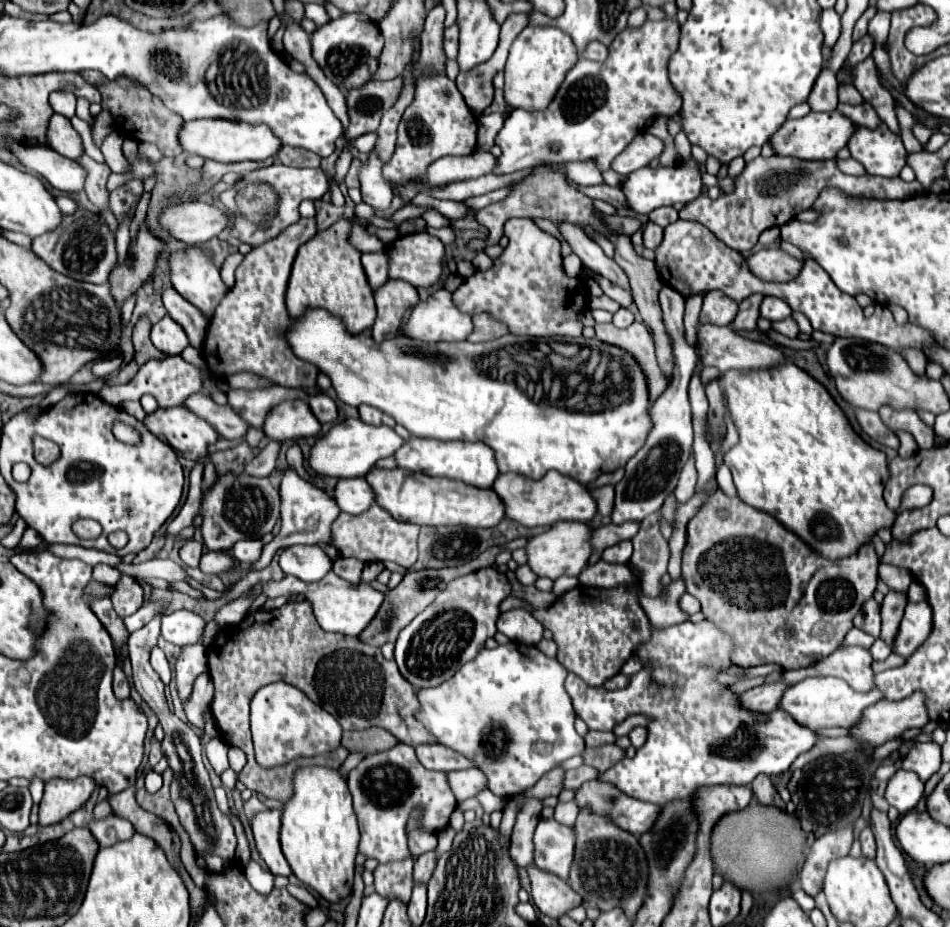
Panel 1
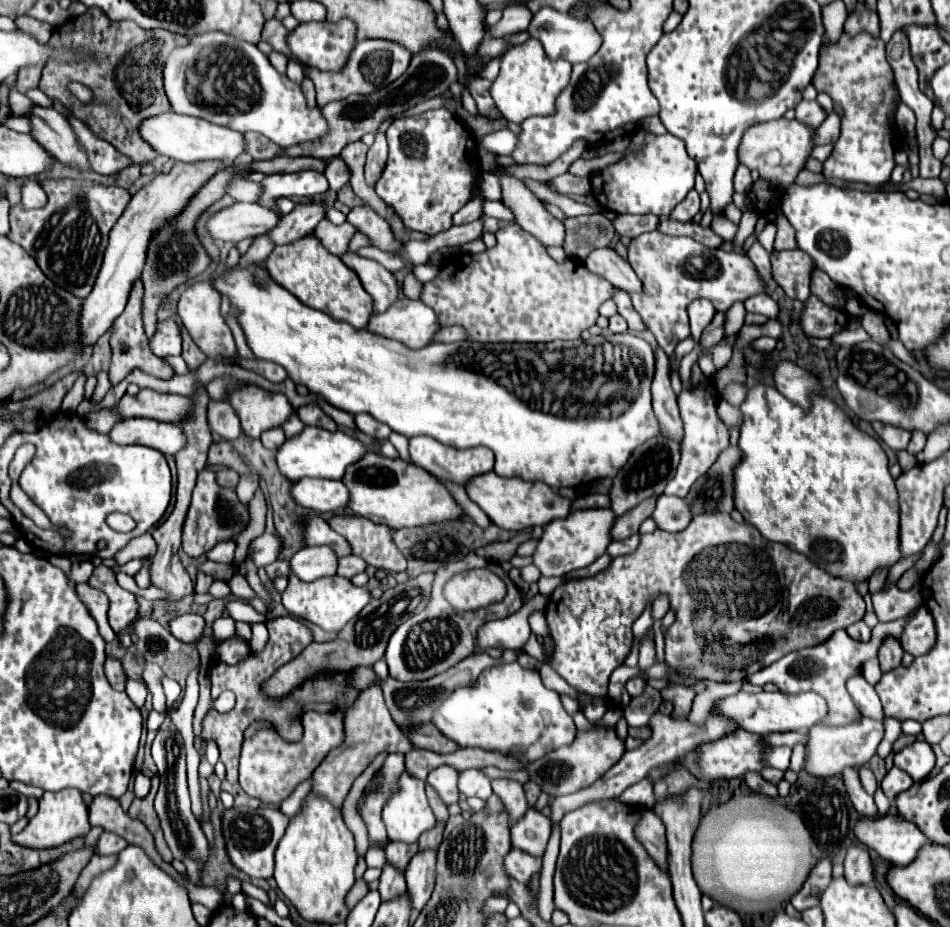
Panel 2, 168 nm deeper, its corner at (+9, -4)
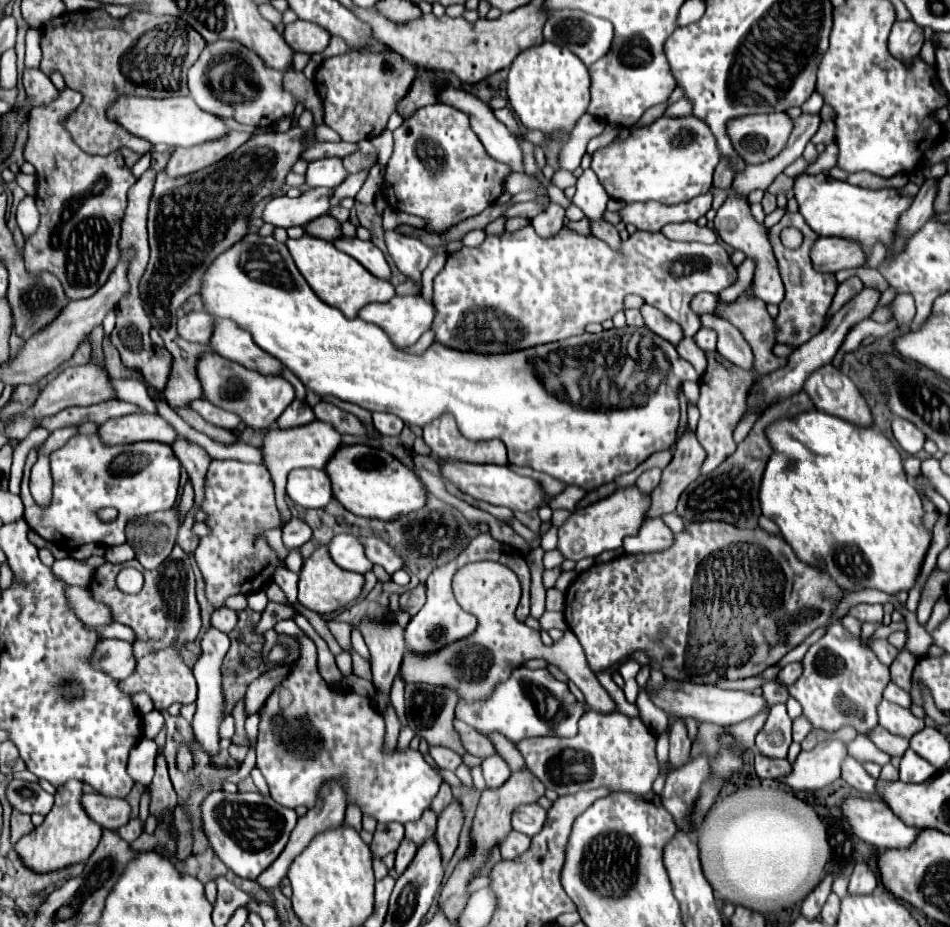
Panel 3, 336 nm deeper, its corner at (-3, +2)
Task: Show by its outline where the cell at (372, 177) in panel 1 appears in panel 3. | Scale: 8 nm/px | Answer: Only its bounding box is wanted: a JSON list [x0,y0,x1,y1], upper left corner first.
[384,231,434,285]

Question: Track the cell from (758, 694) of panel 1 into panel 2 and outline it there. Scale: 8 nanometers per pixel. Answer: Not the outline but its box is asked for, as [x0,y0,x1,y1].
[552,711,736,821]

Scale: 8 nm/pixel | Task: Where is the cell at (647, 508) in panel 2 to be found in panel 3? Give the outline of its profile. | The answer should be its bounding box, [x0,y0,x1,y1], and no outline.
[648,431,706,519]

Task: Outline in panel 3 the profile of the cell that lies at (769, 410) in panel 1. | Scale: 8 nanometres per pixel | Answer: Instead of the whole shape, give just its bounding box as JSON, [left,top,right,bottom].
[760,411,932,595]

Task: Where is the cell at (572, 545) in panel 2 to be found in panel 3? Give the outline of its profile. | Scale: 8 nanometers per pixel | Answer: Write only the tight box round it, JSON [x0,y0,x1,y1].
[558,485,648,561]

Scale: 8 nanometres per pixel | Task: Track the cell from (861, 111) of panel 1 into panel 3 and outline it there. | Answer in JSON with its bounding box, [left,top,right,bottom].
[812,121,834,145]

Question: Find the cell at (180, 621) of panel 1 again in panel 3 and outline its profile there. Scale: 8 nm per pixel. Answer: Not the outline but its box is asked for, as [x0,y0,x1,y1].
[212,607,238,633]

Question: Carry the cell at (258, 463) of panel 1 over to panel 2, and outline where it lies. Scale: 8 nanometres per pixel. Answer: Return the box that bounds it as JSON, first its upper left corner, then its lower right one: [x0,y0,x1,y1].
[260,427,286,449]

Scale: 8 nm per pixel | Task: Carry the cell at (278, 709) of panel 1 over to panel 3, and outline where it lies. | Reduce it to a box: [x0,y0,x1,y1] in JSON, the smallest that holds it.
[256,619,442,823]

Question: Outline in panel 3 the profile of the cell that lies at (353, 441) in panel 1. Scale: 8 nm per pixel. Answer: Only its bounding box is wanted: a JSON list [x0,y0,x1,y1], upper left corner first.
[262,421,340,489]

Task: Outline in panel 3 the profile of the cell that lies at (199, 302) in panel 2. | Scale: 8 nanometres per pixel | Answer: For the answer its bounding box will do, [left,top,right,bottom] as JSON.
[210,319,284,377]

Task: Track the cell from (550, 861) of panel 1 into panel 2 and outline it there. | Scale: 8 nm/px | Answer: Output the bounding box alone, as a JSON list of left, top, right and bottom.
[512,809,550,857]

